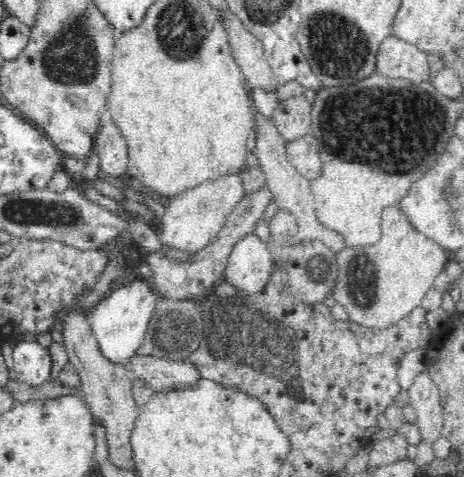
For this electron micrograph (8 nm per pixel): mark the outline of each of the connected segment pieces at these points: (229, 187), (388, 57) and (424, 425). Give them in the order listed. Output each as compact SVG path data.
M240 171L222 172L213 178L196 184L186 192L165 198L165 212L157 222L161 231L161 242L185 251L204 248L218 232L222 231L227 218L246 195Z
M390 34L379 44L375 70L386 77L420 82L431 79L427 56L412 43Z
M428 363L408 388L407 403L416 411L417 425L426 441L441 439L443 428L441 393L439 386L430 374Z

